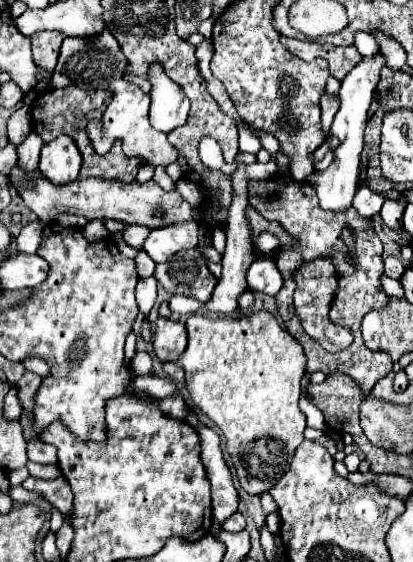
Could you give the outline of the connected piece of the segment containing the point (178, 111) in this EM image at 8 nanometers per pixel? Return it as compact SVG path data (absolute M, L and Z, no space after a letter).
M157 63L151 65L149 81L153 83L151 111L149 111L151 125L161 133L169 133L175 127L187 123L189 99L185 97L181 87L163 73L163 67L159 67Z

